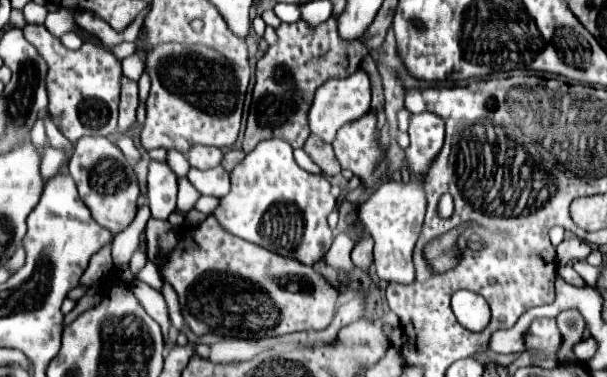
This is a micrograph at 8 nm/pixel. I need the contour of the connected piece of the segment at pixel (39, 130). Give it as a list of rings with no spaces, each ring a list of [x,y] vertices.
[[[39,118],[34,124],[34,129],[32,129],[32,133],[30,133],[32,141],[38,148],[42,148],[45,146],[47,141],[44,122],[41,118]]]

